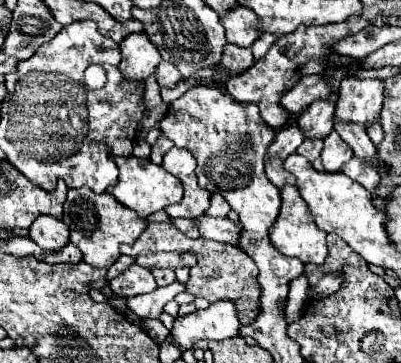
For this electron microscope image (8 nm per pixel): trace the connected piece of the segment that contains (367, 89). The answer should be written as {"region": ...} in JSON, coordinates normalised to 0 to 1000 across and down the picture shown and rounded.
{"region":[[[860,218],[835,295],[835,328],[850,339],[930,344],[955,289],[955,223],[945,218]]]}

